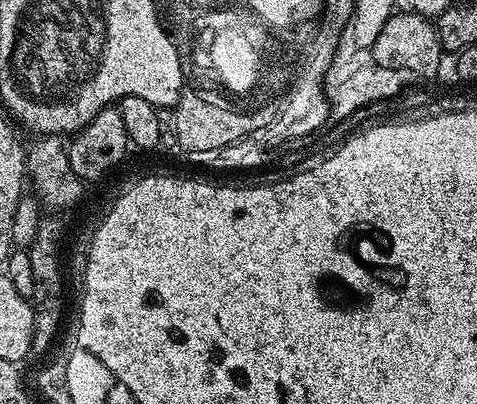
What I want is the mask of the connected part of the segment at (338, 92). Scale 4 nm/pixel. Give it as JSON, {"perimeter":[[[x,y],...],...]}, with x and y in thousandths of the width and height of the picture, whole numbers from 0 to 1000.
{"perimeter":[[[717,99],[681,181],[679,225],[692,255],[692,290],[713,300],[742,277],[748,282],[778,255],[824,248],[855,205],[868,205],[872,198],[868,178],[851,168],[818,168],[790,158],[778,124],[738,124]]]}

